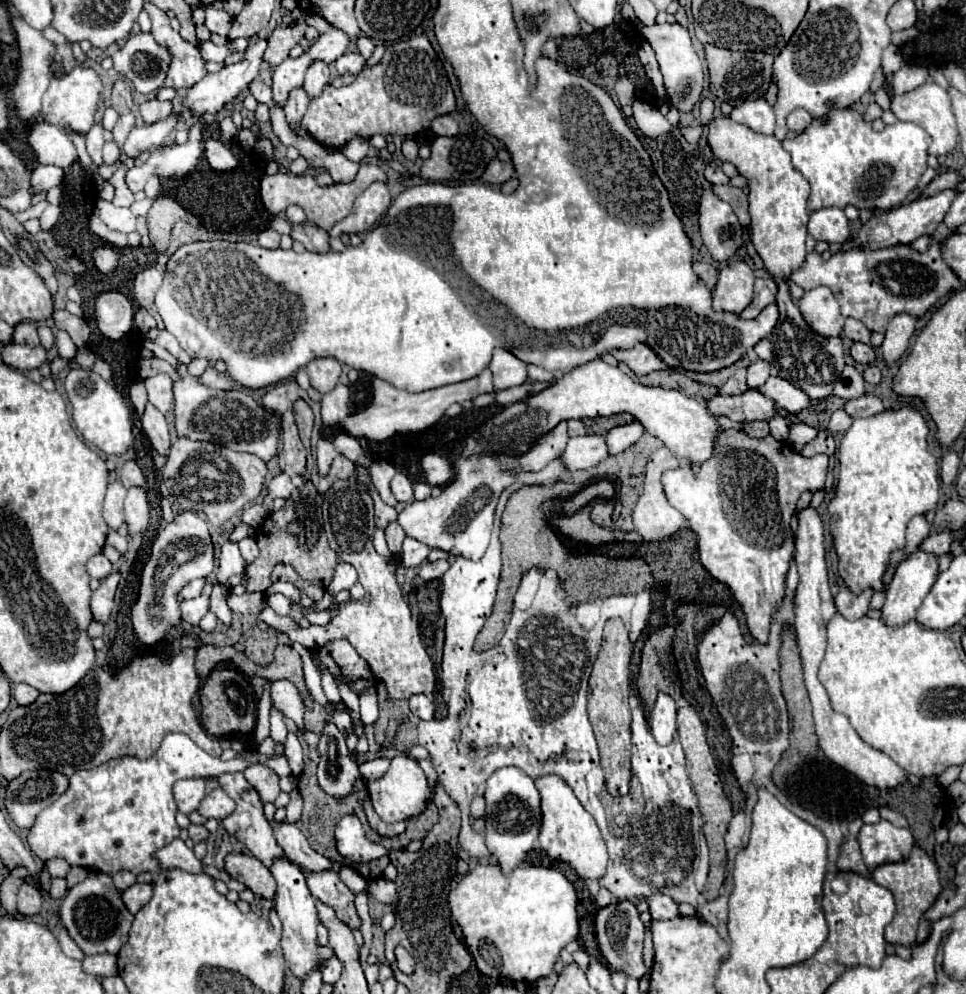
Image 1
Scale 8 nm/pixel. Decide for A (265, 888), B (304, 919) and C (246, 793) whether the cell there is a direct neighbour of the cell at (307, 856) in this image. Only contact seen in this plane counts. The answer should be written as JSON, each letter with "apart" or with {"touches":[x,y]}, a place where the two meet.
{"A":"apart","B":{"touches":[294,864]},"C":{"touches":[278,844]}}

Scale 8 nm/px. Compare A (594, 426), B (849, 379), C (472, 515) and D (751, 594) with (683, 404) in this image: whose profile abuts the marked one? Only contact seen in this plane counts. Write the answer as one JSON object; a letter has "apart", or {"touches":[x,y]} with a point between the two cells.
{"A":{"touches":[611,415]},"B":"apart","C":{"touches":[513,454]},"D":{"touches":[705,459]}}

